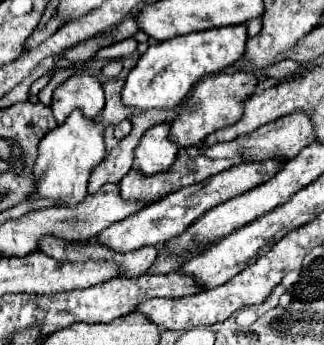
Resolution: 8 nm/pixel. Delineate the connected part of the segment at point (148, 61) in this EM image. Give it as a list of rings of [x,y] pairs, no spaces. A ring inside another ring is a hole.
[[[246,23],[194,31],[190,35],[178,35],[178,37],[160,41],[158,45],[148,47],[148,51],[138,59],[136,67],[128,73],[128,79],[122,91],[122,101],[126,105],[136,107],[136,111],[174,109],[202,75],[220,73],[228,65],[238,61],[238,57],[242,57],[246,51],[246,41],[248,41]]]

